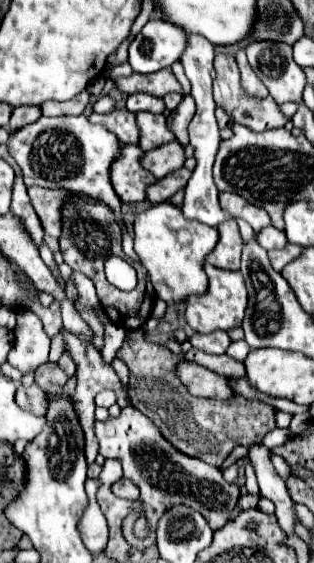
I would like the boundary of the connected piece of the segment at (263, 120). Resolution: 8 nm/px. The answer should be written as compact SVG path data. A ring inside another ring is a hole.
M217 53L215 55L215 67L217 67L217 79L213 81L215 103L221 105L233 117L233 121L243 123L253 131L265 131L265 129L273 129L273 127L283 127L289 121L289 117L281 113L281 107L275 103L275 99L271 99L271 97L249 99L249 97L245 97L241 93L241 89L239 89L239 69L237 69L233 53Z

